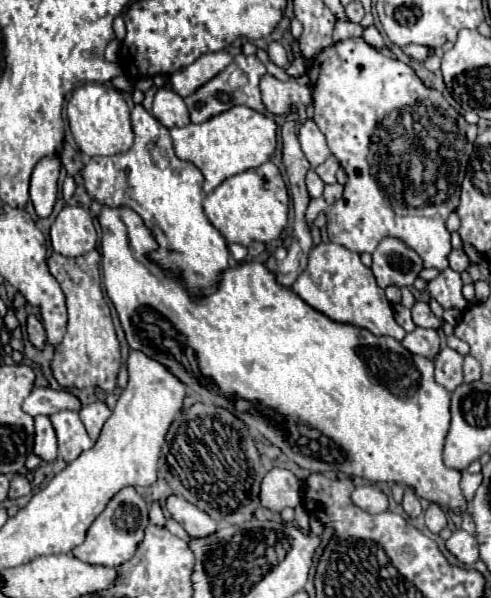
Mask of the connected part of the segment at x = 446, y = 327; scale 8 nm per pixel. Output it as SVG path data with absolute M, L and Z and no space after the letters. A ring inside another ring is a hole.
M417 301L417 303L413 305L411 313L413 313L415 325L419 325L419 327L431 327L431 329L442 328L446 335L453 334L454 327L441 319L437 319L437 317L431 313L431 309L429 309L429 305L427 305L425 301Z

